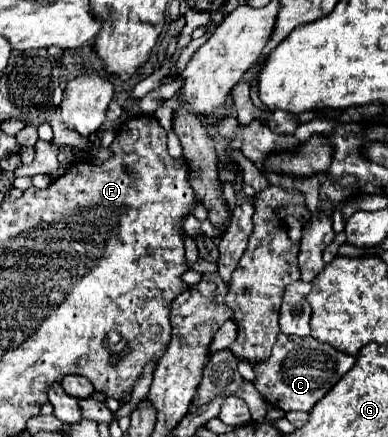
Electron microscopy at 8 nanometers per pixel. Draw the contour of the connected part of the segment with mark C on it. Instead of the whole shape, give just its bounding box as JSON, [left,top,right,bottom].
[253,332,355,412]

